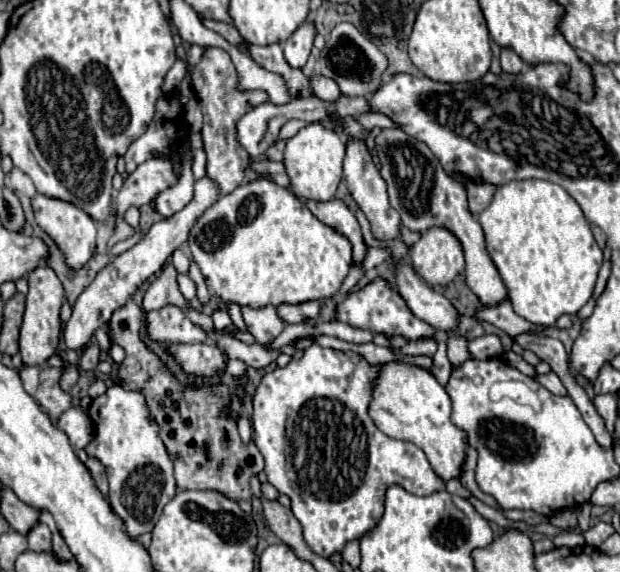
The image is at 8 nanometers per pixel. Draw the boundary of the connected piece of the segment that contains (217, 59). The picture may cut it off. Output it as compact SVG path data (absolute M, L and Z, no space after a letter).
M218 47L204 49L200 61L194 65L192 89L196 93L196 99L202 103L202 113L204 113L202 141L204 141L204 151L208 157L206 175L216 183L220 195L228 195L242 183L244 169L250 161L250 155L236 141L236 121L252 107L264 103L268 97L266 93L252 93L252 91L238 93L236 91L236 69L230 61L230 55Z

